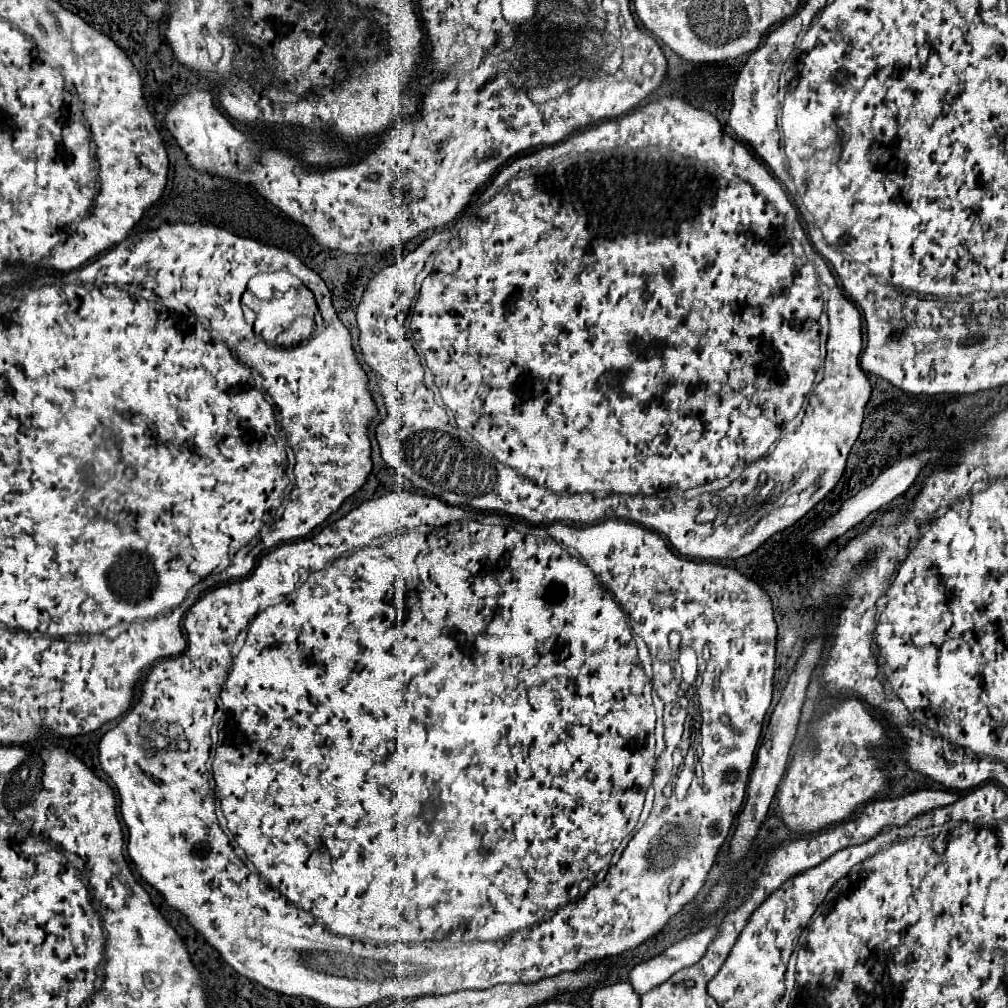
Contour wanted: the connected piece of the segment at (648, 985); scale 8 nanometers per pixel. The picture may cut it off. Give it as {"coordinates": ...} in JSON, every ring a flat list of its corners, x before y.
{"coordinates":[[708,926,696,934,686,936,684,940,672,944,666,952,656,958,650,958,638,966,628,976,628,982,634,986,638,994,646,994,648,990,664,984,674,972,696,964,708,950,708,944,716,938,718,928]]}

